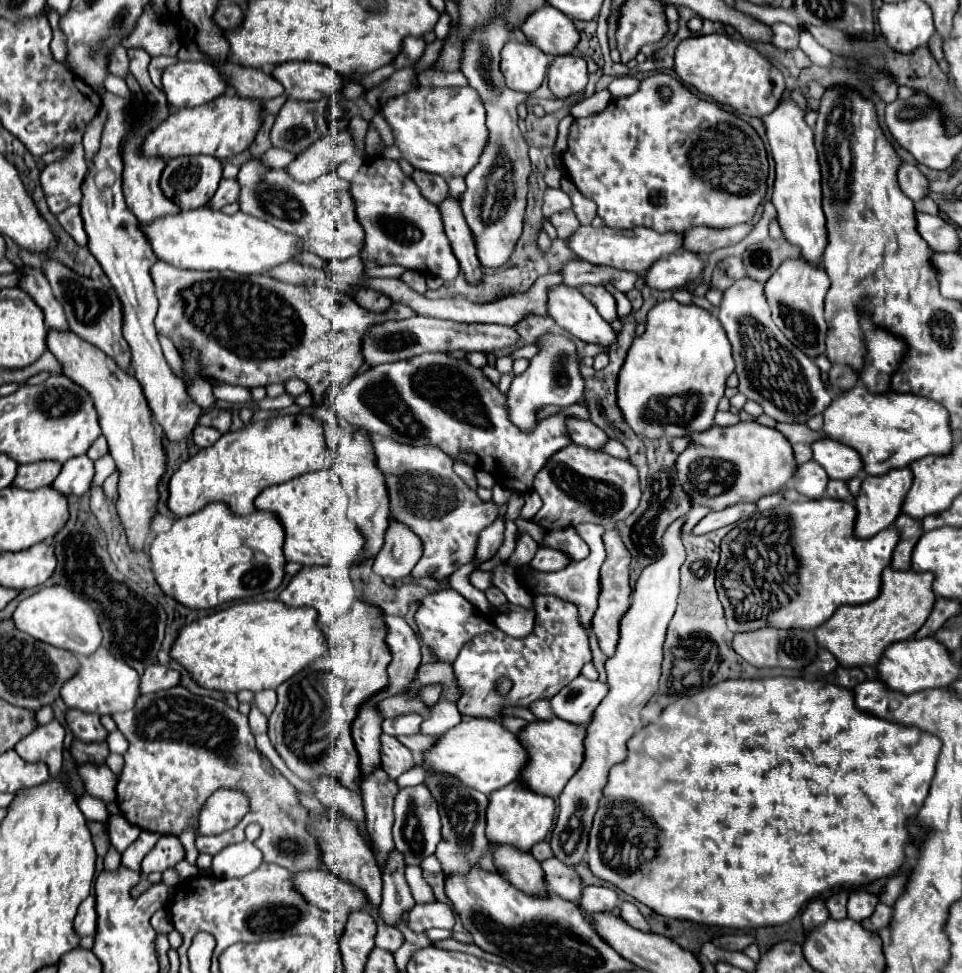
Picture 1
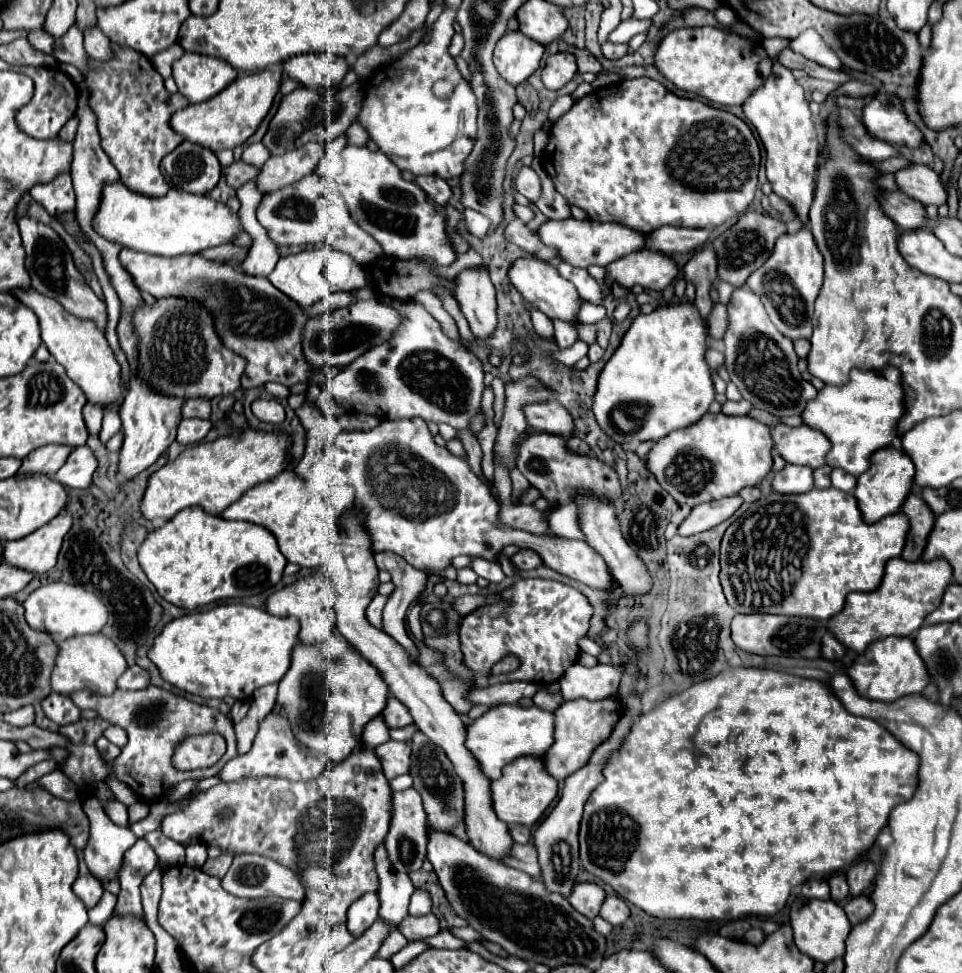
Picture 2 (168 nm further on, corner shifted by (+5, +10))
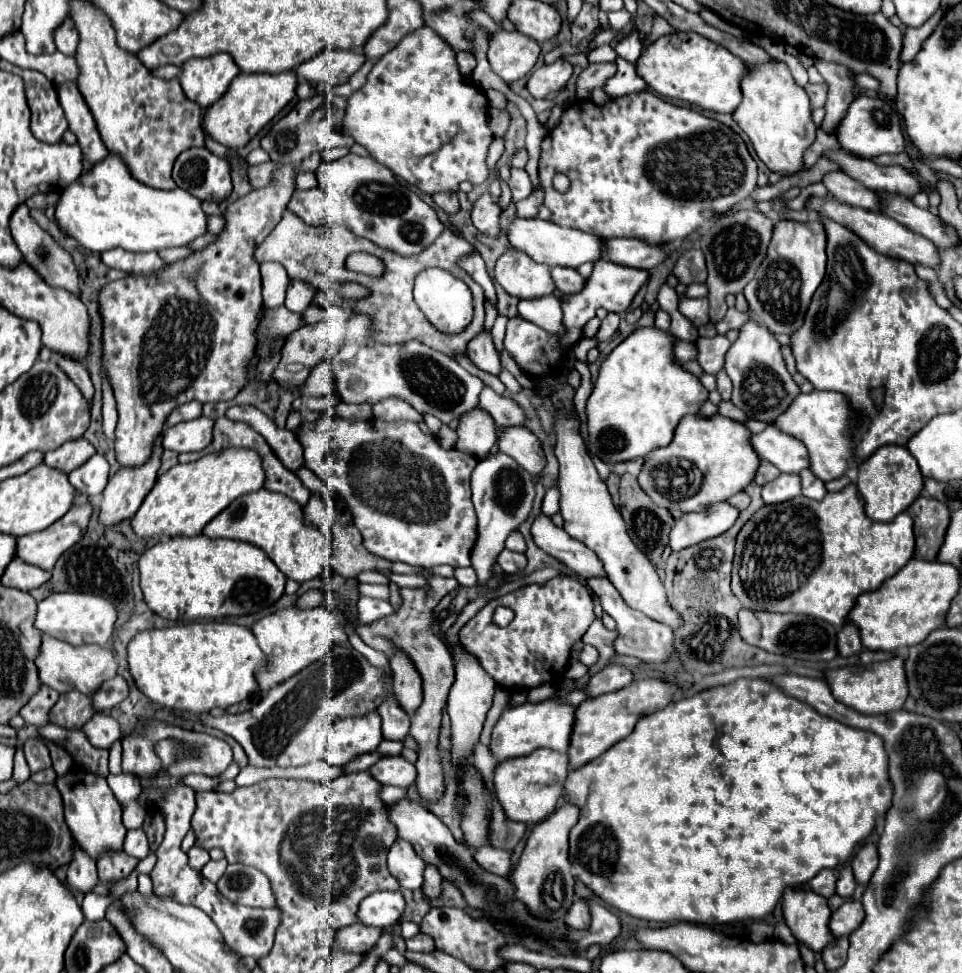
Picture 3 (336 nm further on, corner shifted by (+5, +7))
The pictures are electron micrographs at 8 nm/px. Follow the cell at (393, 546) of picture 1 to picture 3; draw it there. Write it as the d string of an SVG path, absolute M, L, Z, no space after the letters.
M401 652L393 656L391 670L395 700L407 714L413 714L421 704L421 676L417 674L413 662Z

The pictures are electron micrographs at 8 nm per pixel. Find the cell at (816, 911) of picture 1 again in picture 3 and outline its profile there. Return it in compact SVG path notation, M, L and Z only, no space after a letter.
M825 868L823 872L819 872L819 874L809 882L809 886L811 886L815 892L819 892L821 896L829 898L829 896L835 894L835 880L837 880L835 870Z

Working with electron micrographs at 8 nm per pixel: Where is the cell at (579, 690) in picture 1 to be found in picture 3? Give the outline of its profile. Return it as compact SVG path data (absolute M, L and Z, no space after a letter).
M605 666L603 670L599 670L589 684L585 686L589 696L601 696L601 694L609 694L615 690L621 690L625 686L629 686L633 680L633 672L623 668L623 666Z

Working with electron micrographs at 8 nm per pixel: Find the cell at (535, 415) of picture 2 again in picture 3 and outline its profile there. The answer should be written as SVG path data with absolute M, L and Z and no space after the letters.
M485 386L479 394L477 408L487 412L497 426L521 426L525 422L523 410L513 400L493 392L489 386Z

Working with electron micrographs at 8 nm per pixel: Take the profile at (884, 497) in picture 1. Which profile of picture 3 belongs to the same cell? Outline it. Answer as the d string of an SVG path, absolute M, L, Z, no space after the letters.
M883 446L875 450L867 460L859 464L859 492L865 498L865 512L875 522L891 522L897 514L905 512L907 506L919 498L923 490L923 474L915 464L911 452L905 446Z

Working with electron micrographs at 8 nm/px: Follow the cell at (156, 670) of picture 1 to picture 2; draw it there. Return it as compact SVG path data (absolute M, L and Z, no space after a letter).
M131 665L121 677L119 677L119 689L145 689L149 687L149 671L139 667L139 665Z

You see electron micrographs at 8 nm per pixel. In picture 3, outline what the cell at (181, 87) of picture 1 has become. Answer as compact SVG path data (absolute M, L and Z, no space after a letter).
M215 54L209 58L189 60L183 66L179 82L185 96L207 110L227 92L237 74L239 68L229 54Z

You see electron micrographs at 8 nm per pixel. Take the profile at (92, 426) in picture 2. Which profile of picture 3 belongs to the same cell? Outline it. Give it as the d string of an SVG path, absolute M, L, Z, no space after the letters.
M57 354L55 360L57 360L59 368L63 368L63 372L67 372L67 376L77 384L81 394L91 402L91 398L93 398L93 384L91 384L91 378L89 378L89 372L85 370L85 366L79 360L73 360L73 358L61 356L61 354Z

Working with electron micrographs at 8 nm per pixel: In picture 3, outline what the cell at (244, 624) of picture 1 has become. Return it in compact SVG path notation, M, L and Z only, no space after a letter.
M189 622L159 630L143 630L127 644L127 664L135 686L149 700L175 710L187 710L195 714L209 712L211 708L227 708L239 704L257 692L255 668L263 664L263 652L249 628L225 624L225 622Z

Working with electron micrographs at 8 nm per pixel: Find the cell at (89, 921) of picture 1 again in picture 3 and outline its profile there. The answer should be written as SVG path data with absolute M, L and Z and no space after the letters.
M75 844L75 856L67 868L67 882L79 892L89 892L99 882L95 860L81 852L79 844Z

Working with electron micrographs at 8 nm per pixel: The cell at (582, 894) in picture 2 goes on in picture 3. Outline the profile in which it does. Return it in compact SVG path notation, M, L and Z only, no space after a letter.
M577 900L571 906L571 910L565 916L565 924L569 928L573 928L573 930L585 930L585 928L589 928L591 914L589 914L589 908L587 908L587 904L583 900Z

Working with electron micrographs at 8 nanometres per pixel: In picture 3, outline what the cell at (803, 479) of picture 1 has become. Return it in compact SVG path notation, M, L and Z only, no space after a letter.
M781 474L763 486L761 498L765 504L781 504L787 500L793 500L795 496L801 494L799 482L801 480L797 474Z

